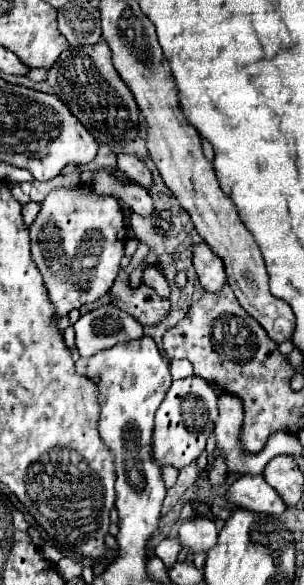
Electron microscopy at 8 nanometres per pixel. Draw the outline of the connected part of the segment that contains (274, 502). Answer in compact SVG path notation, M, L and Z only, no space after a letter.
M243 475L237 479L229 487L227 501L233 507L243 507L255 513L281 515L287 509L285 501L275 493L273 487L267 485L263 475Z

